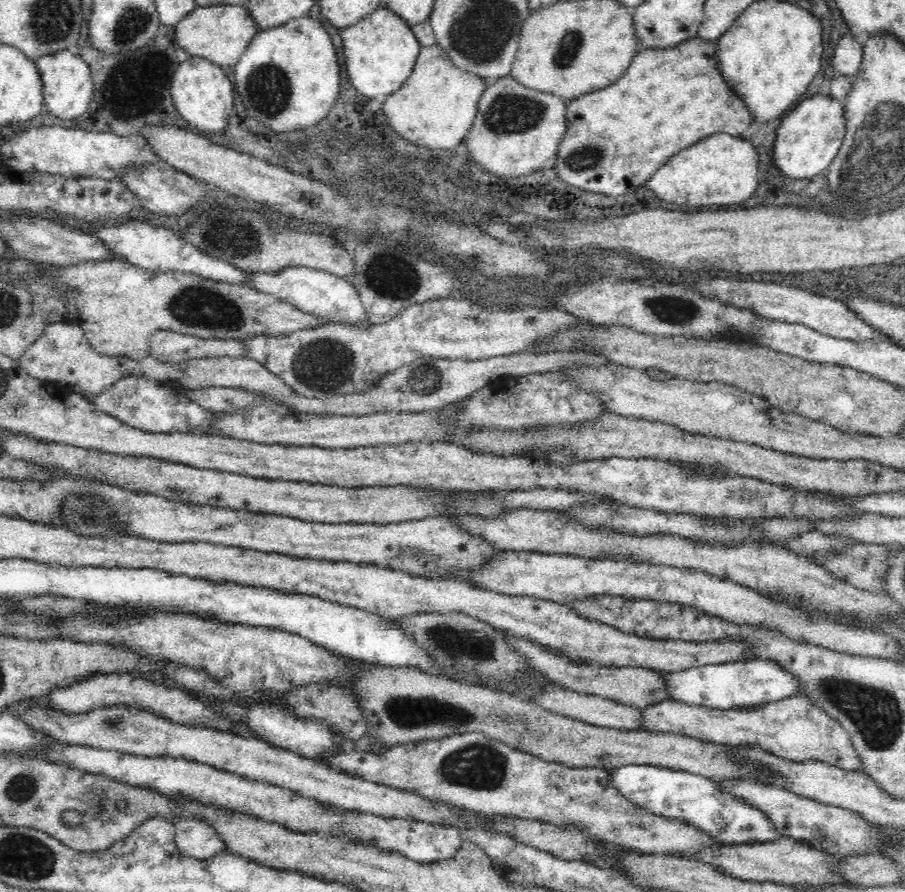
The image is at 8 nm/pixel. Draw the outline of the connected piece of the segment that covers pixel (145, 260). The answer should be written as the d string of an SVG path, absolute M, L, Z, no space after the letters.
M128 222L116 228L104 228L98 232L99 240L108 245L115 256L120 256L130 264L141 266L149 271L184 271L202 277L213 279L214 282L237 283L240 286L247 284L248 272L236 268L229 262L211 257L210 254L198 250L186 240L180 240L174 232L166 228L152 228L148 224Z

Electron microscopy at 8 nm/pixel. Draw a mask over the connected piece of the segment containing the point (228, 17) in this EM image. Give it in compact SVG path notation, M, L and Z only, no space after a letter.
M223 5L216 7L196 7L188 16L181 18L172 28L173 45L176 50L185 52L185 60L188 57L208 58L210 62L216 63L222 69L232 69L238 62L239 58L244 54L246 47L253 40L253 36L260 31L256 21L249 14L246 7Z

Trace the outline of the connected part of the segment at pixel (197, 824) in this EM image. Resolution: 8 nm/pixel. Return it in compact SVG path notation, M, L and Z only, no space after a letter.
M197 818L172 820L176 829L176 847L190 858L208 859L226 850L225 845L205 822Z

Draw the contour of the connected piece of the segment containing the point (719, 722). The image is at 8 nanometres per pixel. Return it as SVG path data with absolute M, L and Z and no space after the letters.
M798 694L752 708L729 710L662 700L646 708L641 716L641 728L648 731L680 733L730 748L738 746L738 742L758 742L758 746L766 746L766 750L782 754L782 759L794 758L794 762L800 763L802 758L822 758L822 762L829 763L830 766L848 772L863 772L862 760L854 748L851 736L841 723L822 711L822 708L818 708L805 695Z

